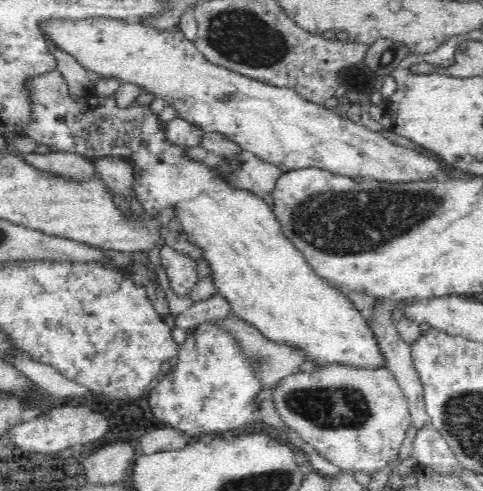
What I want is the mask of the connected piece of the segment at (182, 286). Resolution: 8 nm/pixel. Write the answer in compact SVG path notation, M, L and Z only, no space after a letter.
M165 244L160 250L160 258L161 266L168 276L165 283L168 284L179 297L183 298L189 295L194 286L200 280L199 273L195 266L196 261L192 257L174 250L172 246L167 246Z

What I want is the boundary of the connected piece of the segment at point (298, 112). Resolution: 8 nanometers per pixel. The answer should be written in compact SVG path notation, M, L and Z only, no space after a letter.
M97 18L96 20L84 20L84 21L62 21L52 20L42 22L41 29L46 36L46 40L52 47L61 48L68 54L71 54L78 62L79 68L86 70L94 77L103 77L117 79L120 83L133 83L139 85L143 92L151 93L155 95L155 98L163 99L166 105L172 105L178 110L182 118L186 118L198 125L202 125L208 131L218 132L223 134L228 140L240 145L243 150L253 152L256 156L259 156L262 160L275 164L283 173L290 170L298 170L302 167L318 167L324 170L333 171L334 174L344 174L352 177L364 177L364 178L376 178L384 180L386 182L410 182L410 178L426 178L428 174L442 173L446 168L442 166L437 158L430 156L429 154L420 153L419 151L396 145L382 134L374 132L367 127L363 126L361 122L354 122L348 118L344 118L342 115L337 114L334 110L328 110L324 105L320 105L316 102L312 102L309 99L305 99L298 91L288 88L286 86L274 86L272 83L266 83L259 81L257 78L250 78L244 74L240 74L238 71L228 70L224 66L218 66L197 49L197 46L190 42L186 36L179 30L158 30L157 27L144 25L142 22L127 23L124 21L116 21L114 19Z

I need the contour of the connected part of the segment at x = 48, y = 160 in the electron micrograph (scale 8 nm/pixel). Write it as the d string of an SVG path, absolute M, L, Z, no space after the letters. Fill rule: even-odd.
M68 152L30 153L23 155L26 161L46 174L58 175L66 181L85 183L95 174L94 165L78 154Z

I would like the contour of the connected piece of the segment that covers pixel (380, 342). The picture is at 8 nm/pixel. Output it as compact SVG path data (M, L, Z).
M376 299L375 308L371 312L371 326L373 326L373 333L376 337L376 342L382 357L384 357L385 366L388 367L395 375L396 381L400 388L403 390L407 403L409 406L409 413L411 414L411 424L420 430L420 426L426 426L429 424L429 418L425 407L425 400L423 397L423 386L421 379L419 378L418 371L413 365L413 358L411 355L410 345L404 343L404 340L400 338L396 325L392 317L392 312L385 310L383 307L383 301Z

